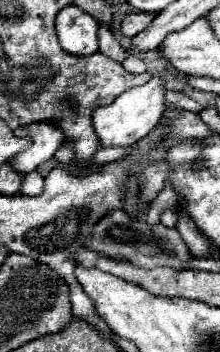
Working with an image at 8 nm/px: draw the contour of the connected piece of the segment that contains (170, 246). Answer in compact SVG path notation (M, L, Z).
M114 210L110 212L106 218L102 218L102 222L98 222L94 226L92 238L86 240L86 248L116 260L116 262L126 262L132 266L142 266L146 270L150 268L158 268L158 266L166 266L172 270L190 270L194 256L190 254L186 242L182 240L182 236L178 234L176 228L166 228L160 222L158 224L148 224L136 218L130 218L124 210Z

